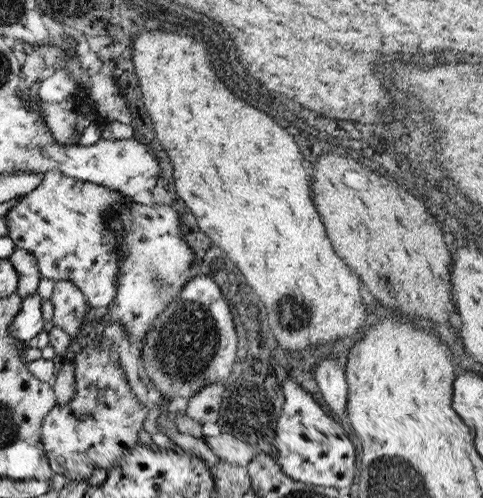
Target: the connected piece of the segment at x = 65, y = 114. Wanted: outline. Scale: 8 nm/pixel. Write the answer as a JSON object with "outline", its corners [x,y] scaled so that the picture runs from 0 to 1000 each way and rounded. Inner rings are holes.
{"outline":[[[147,199],[135,205],[87,205],[83,229],[93,237],[106,275],[122,291],[164,291],[164,271],[155,263],[159,221]]]}

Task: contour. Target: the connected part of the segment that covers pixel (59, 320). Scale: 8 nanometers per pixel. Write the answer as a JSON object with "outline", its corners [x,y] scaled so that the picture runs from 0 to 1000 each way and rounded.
{"outline":[[[118,562],[108,574],[104,604],[112,655],[149,679],[174,647],[172,631],[184,624],[172,588],[141,562]]]}

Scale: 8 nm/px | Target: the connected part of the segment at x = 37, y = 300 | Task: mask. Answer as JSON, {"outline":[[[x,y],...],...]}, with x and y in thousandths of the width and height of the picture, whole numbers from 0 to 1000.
{"outline":[[[75,584],[41,600],[41,616],[25,639],[12,669],[27,679],[56,685],[87,665],[85,598]]]}

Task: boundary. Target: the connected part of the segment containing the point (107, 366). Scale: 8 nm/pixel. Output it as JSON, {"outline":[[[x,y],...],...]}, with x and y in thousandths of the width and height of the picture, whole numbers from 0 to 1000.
{"outline":[[[201,677],[203,681],[203,697],[201,703],[193,703],[193,697],[180,697],[180,703],[168,703],[153,721],[153,777],[155,791],[151,791],[151,799],[139,811],[133,813],[114,813],[93,835],[89,847],[85,849],[81,867],[83,867],[83,886],[87,892],[87,902],[93,914],[93,920],[99,924],[99,934],[104,936],[106,948],[112,952],[124,952],[133,956],[141,968],[149,968],[149,964],[166,964],[166,960],[174,960],[176,966],[184,962],[188,952],[193,952],[193,940],[197,936],[205,936],[205,940],[213,940],[213,944],[226,944],[240,928],[244,920],[257,912],[257,908],[265,908],[273,896],[282,896],[284,890],[284,865],[292,863],[296,851],[296,843],[300,843],[300,835],[304,835],[304,821],[300,813],[296,813],[288,803],[280,797],[280,791],[267,779],[263,771],[259,753],[255,749],[255,739],[251,737],[251,729],[246,729],[246,719],[242,717],[242,709],[234,705],[234,685],[211,681]]]}

